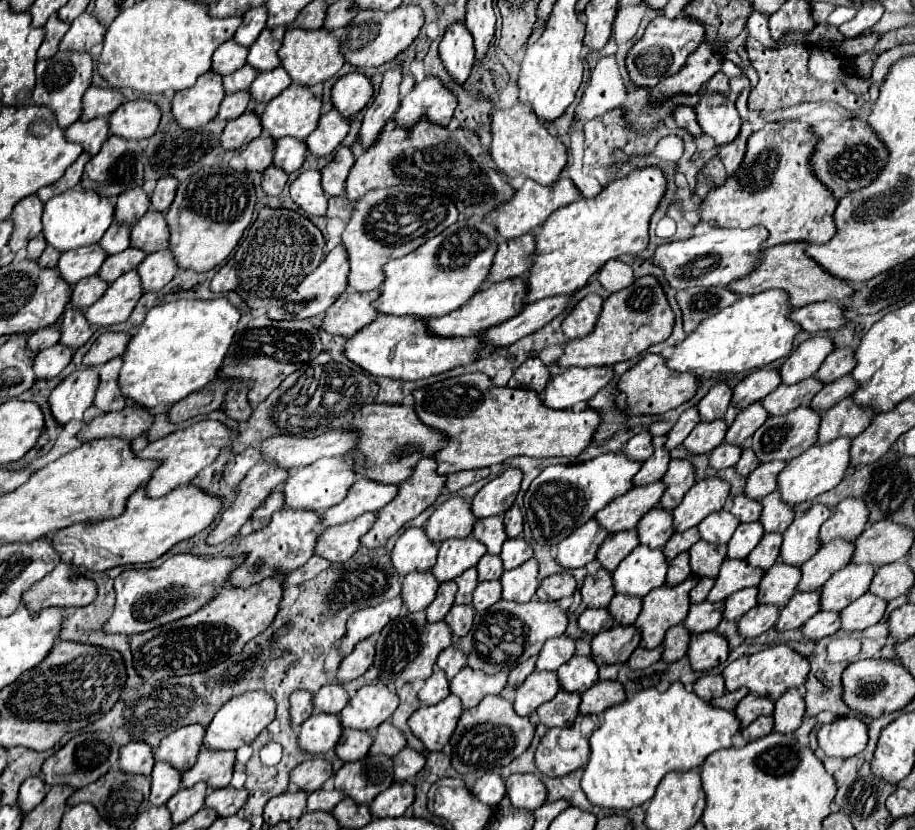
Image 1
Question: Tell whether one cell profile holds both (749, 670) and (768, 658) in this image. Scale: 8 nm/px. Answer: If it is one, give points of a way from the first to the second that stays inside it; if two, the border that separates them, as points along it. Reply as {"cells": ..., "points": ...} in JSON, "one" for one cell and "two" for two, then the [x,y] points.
{"cells":"one","points":[[759,666]]}

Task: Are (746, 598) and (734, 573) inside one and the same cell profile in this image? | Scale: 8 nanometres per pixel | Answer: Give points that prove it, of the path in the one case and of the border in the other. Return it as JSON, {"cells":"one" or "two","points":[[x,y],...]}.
{"cells":"two","points":[[724,601],[727,597],[729,597],[729,595],[732,595],[733,593],[740,591],[741,589],[757,586]]}

